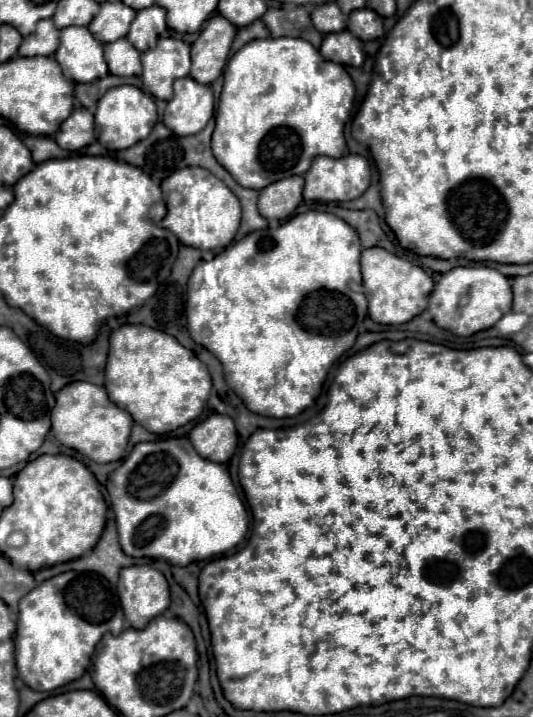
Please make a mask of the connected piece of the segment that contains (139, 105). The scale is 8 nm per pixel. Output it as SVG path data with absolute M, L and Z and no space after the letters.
M117 86L107 90L107 94L99 100L95 112L95 134L97 140L107 150L125 150L139 140L147 138L153 126L157 124L157 106L149 94L139 90L137 86Z

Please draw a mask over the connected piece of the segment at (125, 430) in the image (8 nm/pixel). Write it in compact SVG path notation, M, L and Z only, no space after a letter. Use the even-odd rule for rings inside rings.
M71 382L57 392L55 410L51 410L51 434L65 446L81 452L83 456L107 464L123 458L133 426L131 414L115 406L103 386L95 386L91 382Z

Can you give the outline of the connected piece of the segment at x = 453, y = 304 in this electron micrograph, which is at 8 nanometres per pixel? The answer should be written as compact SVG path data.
M457 266L441 276L429 298L429 314L439 328L451 330L457 336L471 336L479 330L491 328L503 314L511 312L511 284L509 278L489 266Z

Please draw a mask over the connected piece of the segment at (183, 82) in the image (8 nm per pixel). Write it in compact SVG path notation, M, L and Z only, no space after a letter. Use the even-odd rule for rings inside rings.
M187 76L179 78L173 84L173 92L175 94L163 114L163 124L177 136L201 132L215 112L211 86L199 84L191 76Z

